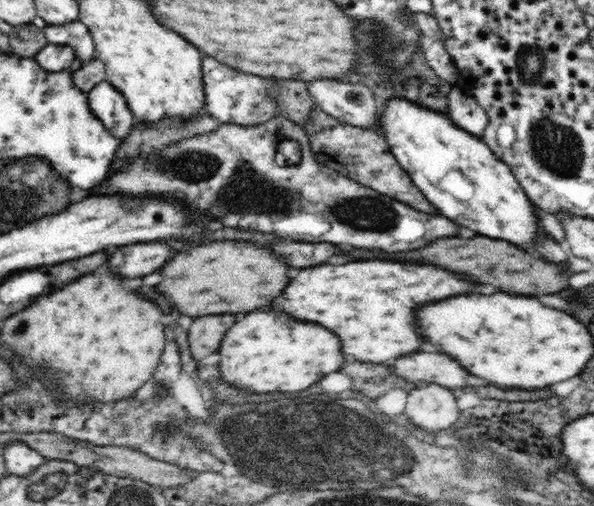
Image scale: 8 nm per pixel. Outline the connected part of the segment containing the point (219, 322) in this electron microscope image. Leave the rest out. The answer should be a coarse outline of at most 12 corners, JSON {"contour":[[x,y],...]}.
{"contour":[[201,316],[189,330],[195,360],[217,352],[235,316]]}

